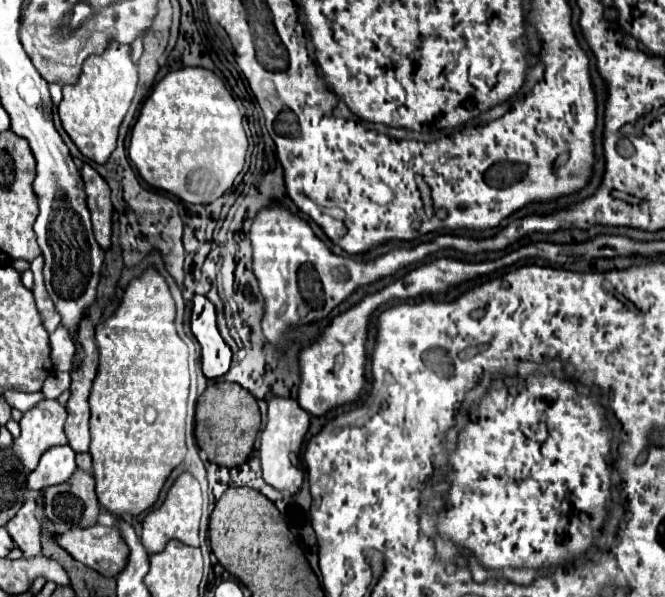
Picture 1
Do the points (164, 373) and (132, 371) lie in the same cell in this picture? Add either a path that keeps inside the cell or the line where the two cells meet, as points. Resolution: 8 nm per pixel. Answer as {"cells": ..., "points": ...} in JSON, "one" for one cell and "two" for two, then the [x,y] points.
{"cells":"one","points":[[160,369]]}

